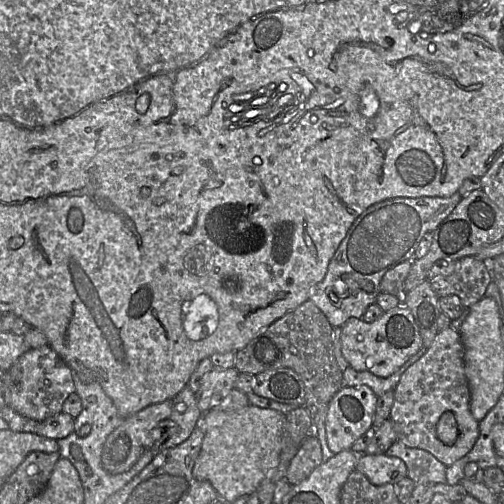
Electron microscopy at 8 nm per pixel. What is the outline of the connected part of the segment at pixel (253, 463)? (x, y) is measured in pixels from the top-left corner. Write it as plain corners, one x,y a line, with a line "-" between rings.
250,404
242,409
231,411
211,409
199,418
197,426
202,429
204,437
200,453
192,469
193,477
209,482
215,489
218,498
224,503
251,495
279,463
285,428
285,414
283,413

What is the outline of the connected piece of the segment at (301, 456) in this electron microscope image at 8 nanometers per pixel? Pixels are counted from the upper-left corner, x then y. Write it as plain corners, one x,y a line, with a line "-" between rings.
309,435
291,460
285,479
291,485
298,484
305,480
322,462
322,450
319,440
316,436

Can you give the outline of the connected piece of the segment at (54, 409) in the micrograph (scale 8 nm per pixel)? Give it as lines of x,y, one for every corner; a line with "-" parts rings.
49,345
29,349
3,375
6,406
38,422
59,414
72,392
75,392
72,369

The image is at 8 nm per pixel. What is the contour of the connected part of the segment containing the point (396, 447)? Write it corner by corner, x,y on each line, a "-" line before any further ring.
396,440
385,453
389,456
395,456
402,459
407,466
408,477
415,483
447,483
446,479
446,467
441,461
439,461
430,452
412,448
404,445
401,441

